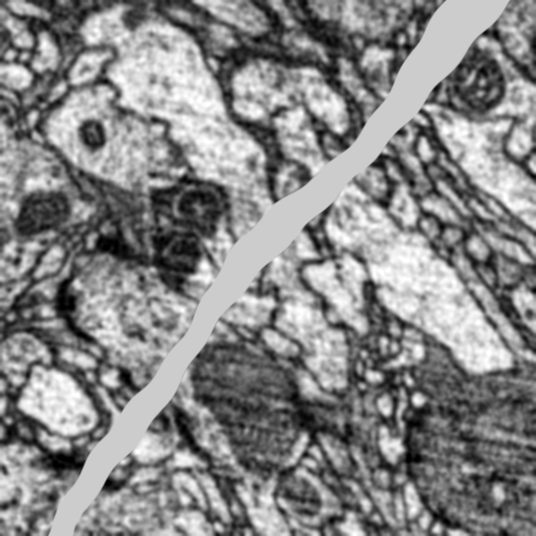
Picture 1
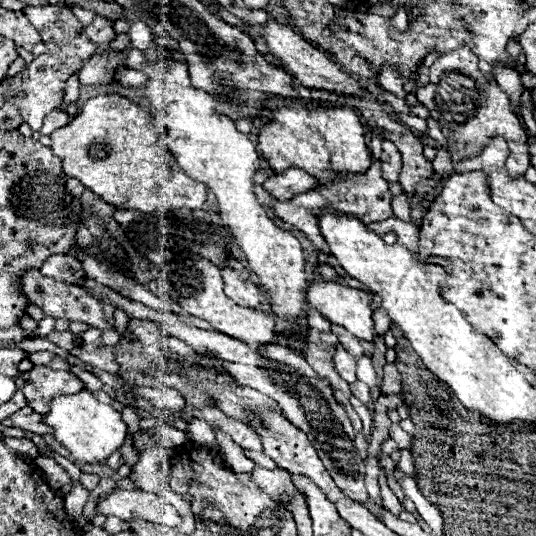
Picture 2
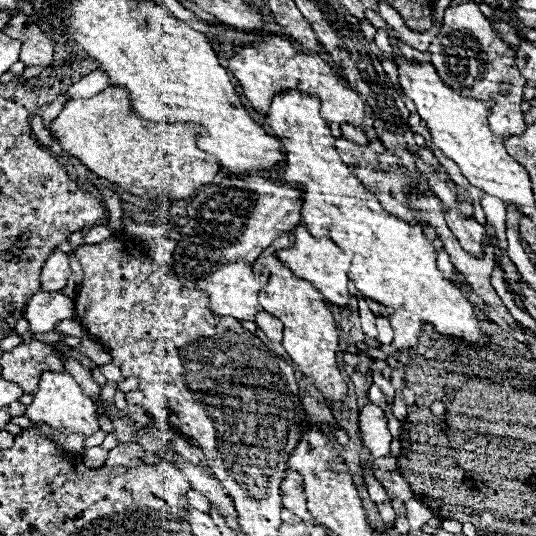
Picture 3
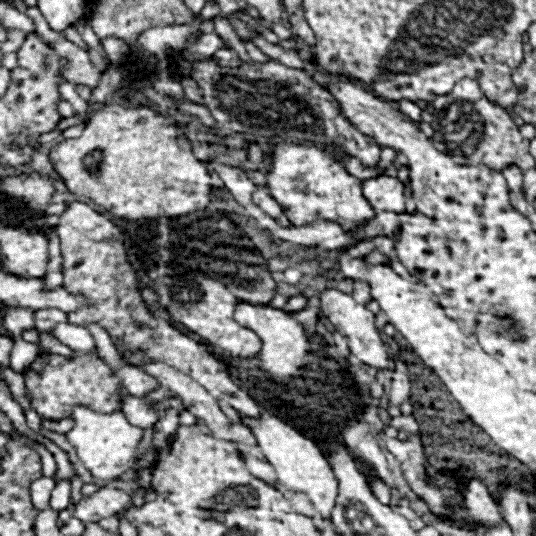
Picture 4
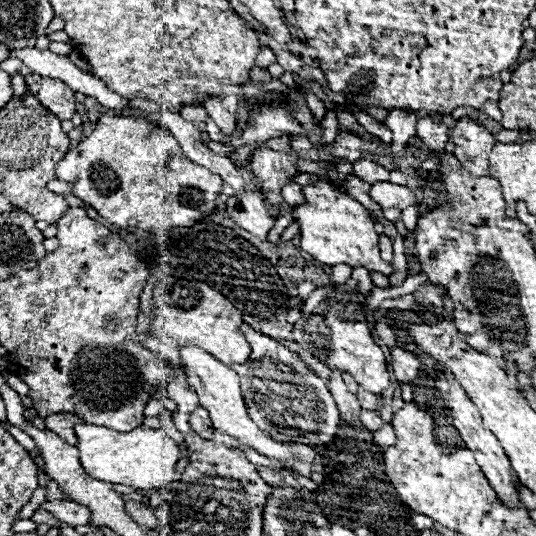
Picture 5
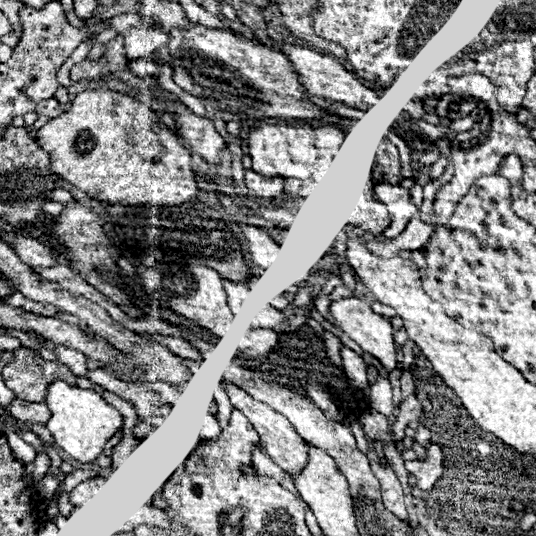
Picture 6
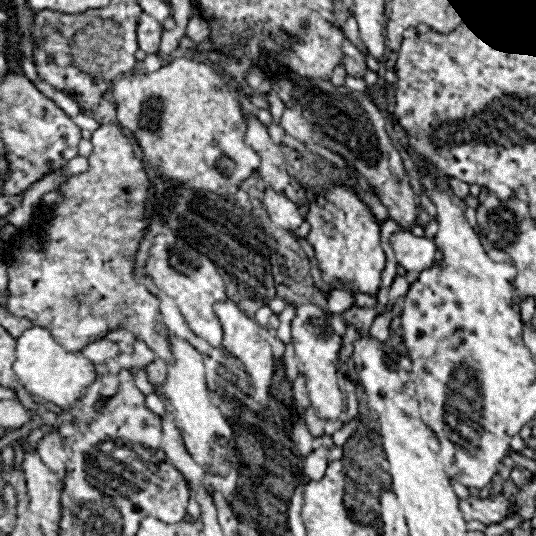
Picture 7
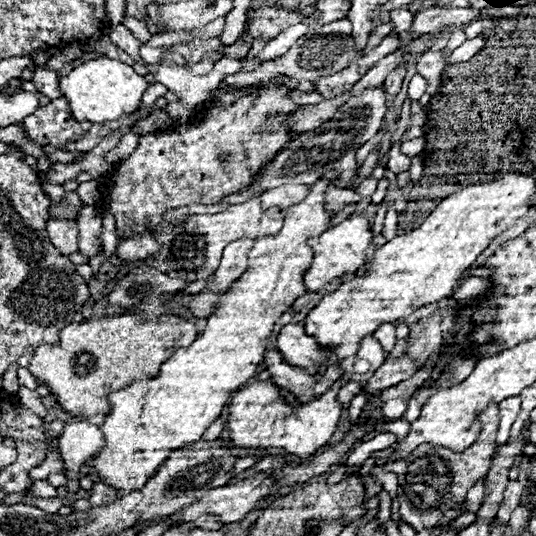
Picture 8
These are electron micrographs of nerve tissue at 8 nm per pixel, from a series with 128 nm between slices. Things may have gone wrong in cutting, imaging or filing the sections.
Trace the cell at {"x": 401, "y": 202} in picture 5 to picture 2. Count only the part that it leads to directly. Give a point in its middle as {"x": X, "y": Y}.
{"x": 368, "y": 195}

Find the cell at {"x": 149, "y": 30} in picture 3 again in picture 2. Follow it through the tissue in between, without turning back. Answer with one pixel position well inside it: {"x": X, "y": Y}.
{"x": 207, "y": 146}

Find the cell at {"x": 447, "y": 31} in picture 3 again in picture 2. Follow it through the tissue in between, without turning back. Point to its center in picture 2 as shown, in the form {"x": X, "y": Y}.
{"x": 472, "y": 121}

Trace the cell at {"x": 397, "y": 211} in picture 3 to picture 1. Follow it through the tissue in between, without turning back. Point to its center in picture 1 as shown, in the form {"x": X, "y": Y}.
{"x": 373, "y": 179}

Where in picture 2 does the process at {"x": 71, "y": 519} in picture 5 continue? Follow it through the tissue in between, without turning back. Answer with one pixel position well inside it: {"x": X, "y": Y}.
{"x": 125, "y": 504}

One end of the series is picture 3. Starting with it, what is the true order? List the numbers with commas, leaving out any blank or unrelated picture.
3, 1, 8, 2, 6, 4, 7, 5

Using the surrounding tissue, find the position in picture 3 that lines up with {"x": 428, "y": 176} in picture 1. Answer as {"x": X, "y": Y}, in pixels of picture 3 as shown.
{"x": 418, "y": 169}

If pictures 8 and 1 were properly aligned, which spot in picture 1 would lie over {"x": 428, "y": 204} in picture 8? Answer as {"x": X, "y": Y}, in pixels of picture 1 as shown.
{"x": 433, "y": 367}

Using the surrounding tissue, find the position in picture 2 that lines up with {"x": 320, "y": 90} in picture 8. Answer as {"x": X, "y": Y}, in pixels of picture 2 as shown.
{"x": 293, "y": 452}

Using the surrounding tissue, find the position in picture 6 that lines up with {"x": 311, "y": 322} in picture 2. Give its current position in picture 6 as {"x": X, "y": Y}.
{"x": 320, "y": 329}

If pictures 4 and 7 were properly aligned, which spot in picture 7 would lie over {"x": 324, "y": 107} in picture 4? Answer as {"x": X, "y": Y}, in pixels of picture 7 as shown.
{"x": 385, "y": 144}

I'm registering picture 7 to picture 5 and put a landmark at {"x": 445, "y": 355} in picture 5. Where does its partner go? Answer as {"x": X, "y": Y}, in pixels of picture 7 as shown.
{"x": 394, "y": 420}

